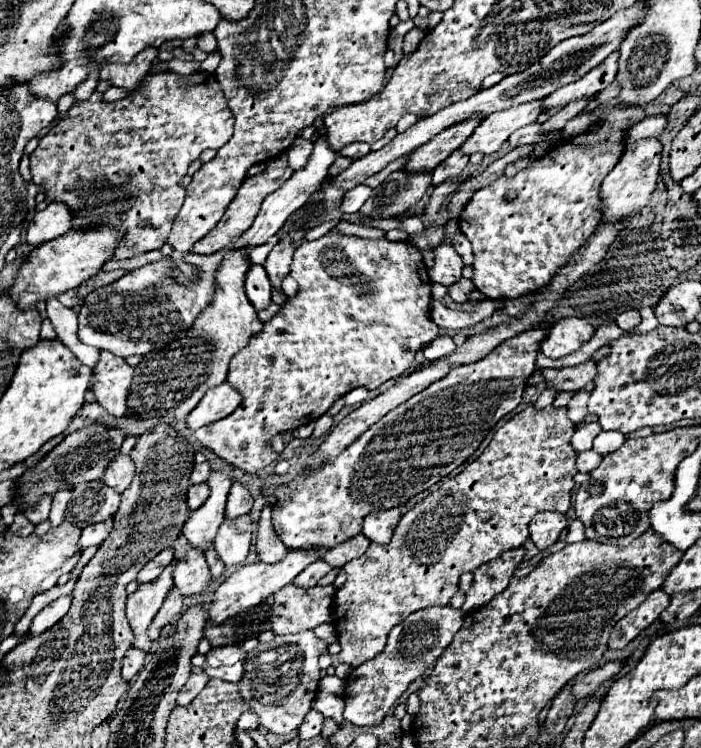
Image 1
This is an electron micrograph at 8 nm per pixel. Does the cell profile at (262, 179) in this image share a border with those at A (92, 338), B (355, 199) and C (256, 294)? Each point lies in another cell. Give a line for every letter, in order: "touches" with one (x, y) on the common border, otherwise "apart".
A: touches (209, 254)
B: apart
C: apart

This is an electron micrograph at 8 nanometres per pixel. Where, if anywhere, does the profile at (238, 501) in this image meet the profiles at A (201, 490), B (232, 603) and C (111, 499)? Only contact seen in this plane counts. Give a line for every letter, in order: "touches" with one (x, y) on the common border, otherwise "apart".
A: apart
B: apart
C: apart

